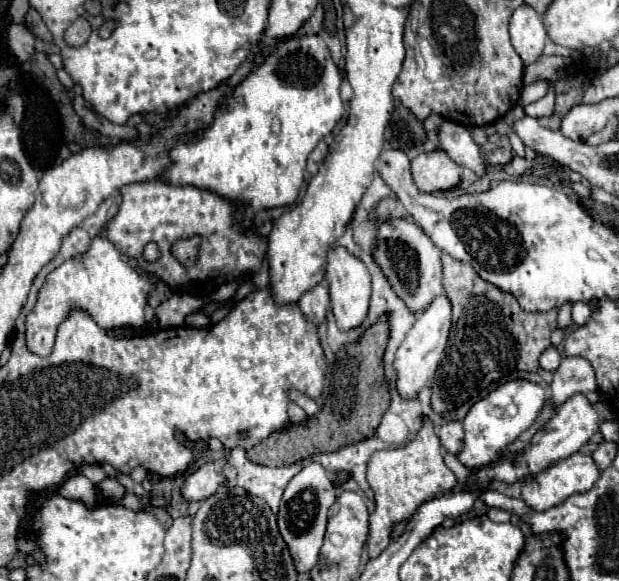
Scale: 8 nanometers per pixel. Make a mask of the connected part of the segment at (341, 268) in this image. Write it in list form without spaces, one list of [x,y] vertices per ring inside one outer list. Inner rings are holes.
[[[334,247],[328,253],[328,267],[326,267],[326,281],[330,285],[330,303],[340,329],[348,331],[360,327],[370,305],[370,273],[366,265],[350,255],[344,247]]]

